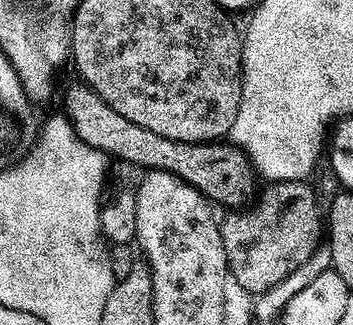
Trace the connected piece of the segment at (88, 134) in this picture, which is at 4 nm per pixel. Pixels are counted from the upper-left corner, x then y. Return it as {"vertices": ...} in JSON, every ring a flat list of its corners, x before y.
{"vertices":[[77,83,67,90,62,104,66,107,64,109,66,119,70,121,70,125,74,127,78,137,88,146,105,152,107,157,114,159,115,156,116,159,123,160,126,164,135,164,136,167,142,168,141,170,176,174,176,178,188,182,196,190,200,190,200,194,205,196,207,200,215,205,223,204,224,207,230,208,226,210,241,209,241,204,246,204,253,198,254,187,260,182,260,176,245,149,238,147,233,142,193,144,192,142,176,142,172,138,160,138,160,134,152,134,152,130,144,130,140,126,128,122,128,118,124,118,124,114,116,114,116,110,112,110,112,106,108,106,108,102,104,102,104,98,97,96,89,84]]}

